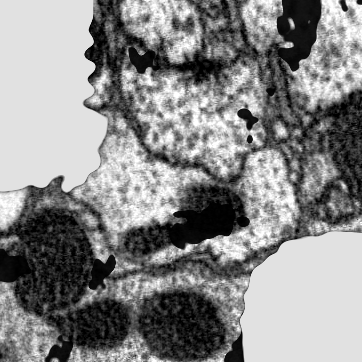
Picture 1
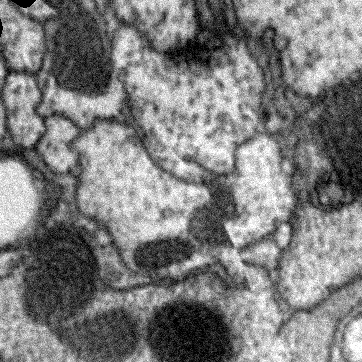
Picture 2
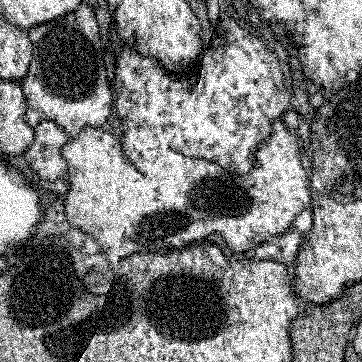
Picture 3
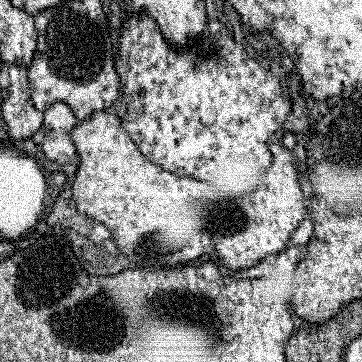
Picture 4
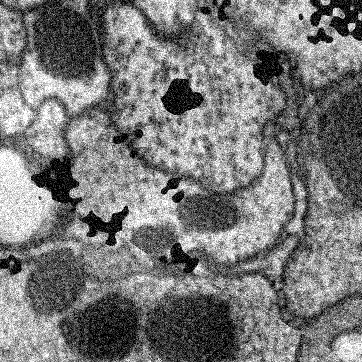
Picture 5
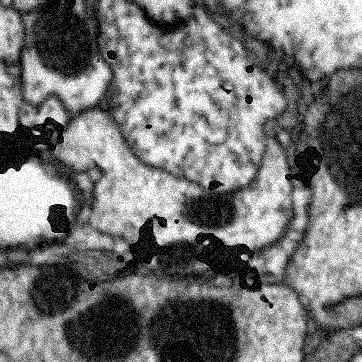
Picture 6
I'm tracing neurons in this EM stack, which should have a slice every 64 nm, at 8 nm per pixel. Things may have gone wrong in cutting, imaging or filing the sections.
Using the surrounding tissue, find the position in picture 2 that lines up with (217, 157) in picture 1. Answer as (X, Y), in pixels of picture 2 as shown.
(208, 145)

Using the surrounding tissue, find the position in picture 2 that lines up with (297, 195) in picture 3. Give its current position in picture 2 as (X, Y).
(282, 201)

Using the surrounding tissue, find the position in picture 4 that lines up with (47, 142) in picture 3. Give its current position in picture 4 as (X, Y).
(53, 124)

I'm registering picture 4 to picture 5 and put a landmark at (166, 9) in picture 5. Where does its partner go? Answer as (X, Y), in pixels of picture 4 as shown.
(177, 14)

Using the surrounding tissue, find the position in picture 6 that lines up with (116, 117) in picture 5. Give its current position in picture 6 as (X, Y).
(114, 115)

